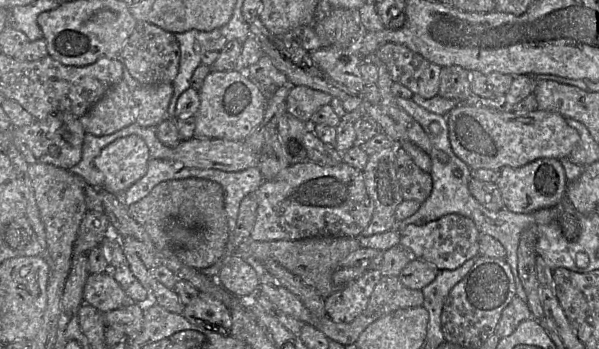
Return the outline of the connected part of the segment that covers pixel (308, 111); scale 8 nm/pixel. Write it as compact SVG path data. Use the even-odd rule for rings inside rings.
M290 86L286 96L286 113L297 119L310 122L322 106L330 104L333 96L307 86Z

